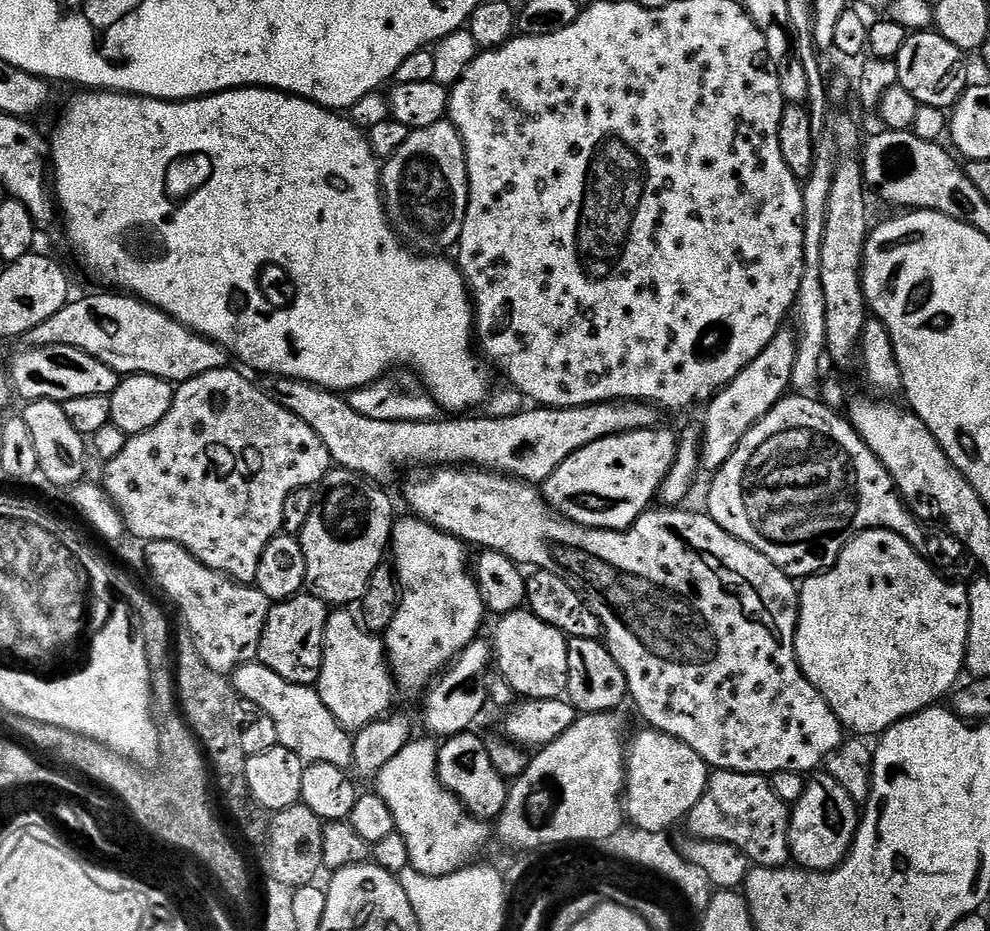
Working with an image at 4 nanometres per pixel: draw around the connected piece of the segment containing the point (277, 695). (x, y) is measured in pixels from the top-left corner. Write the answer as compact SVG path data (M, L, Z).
M253 662L243 664L231 673L230 683L241 700L262 706L278 730L279 747L298 754L308 764L330 762L330 766L347 769L352 764L352 736L326 710L319 691L307 684L291 684L286 678L278 678L274 670L265 664Z

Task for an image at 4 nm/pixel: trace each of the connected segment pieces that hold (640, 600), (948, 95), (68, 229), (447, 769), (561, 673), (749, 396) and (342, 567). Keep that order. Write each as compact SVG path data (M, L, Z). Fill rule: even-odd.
M440 466L429 476L421 480L412 480L404 488L404 496L413 513L419 516L430 526L434 526L443 532L449 532L465 545L477 544L477 549L489 548L495 552L501 552L515 560L521 566L529 566L541 572L558 574L570 590L574 590L583 598L588 609L598 618L602 629L603 643L608 645L614 662L622 670L622 674L628 683L628 694L631 703L636 703L640 716L645 720L649 729L664 732L668 736L678 738L694 754L703 758L709 769L722 772L741 772L751 776L772 778L775 772L804 772L812 774L823 765L834 750L844 743L846 739L845 729L840 719L830 710L830 706L822 698L822 694L804 676L800 663L796 661L796 618L798 615L798 584L793 577L787 576L766 554L754 550L746 542L734 538L718 522L714 522L703 511L680 512L676 506L660 506L655 510L644 512L637 520L624 531L606 530L605 528L583 528L573 520L567 520L565 516L559 516L544 499L541 489L523 480L512 479L509 476L500 475L498 472L483 470L465 470L460 466Z
M936 30L920 32L917 36L909 35L894 58L899 87L905 88L917 105L951 109L960 101L964 89L970 84L967 58L964 50L940 36Z
M238 88L230 92L217 92L215 96L201 96L199 100L182 100L173 102L171 100L150 100L142 96L129 96L122 92L105 92L103 90L84 90L72 100L72 105L64 112L64 117L60 120L60 125L56 128L56 133L50 136L50 180L54 185L54 200L58 205L59 215L64 216L64 232L68 235L68 240L72 243L72 248L76 251L76 256L90 268L96 275L101 276L108 284L113 284L113 289L129 296L135 296L138 300L145 300L150 306L162 310L166 315L173 316L178 323L186 326L192 332L206 337L212 343L228 353L229 357L241 360L245 364L245 369L253 368L264 376L288 376L292 380L305 380L307 384L316 384L319 388L327 388L329 392L337 394L348 394L353 389L366 387L373 384L385 372L390 364L416 364L415 375L419 383L423 385L426 392L431 396L435 404L441 409L449 408L449 413L460 414L466 408L476 408L485 403L490 395L488 388L488 368L489 365L474 351L474 305L468 290L468 283L464 280L463 274L455 263L452 264L448 258L441 258L436 254L417 255L413 249L405 246L400 237L397 236L395 228L388 223L388 213L384 210L384 198L380 186L380 174L382 171L381 161L372 153L372 148L368 144L367 135L352 123L347 115L337 114L335 111L322 108L318 104L313 104L310 100L301 100L299 96L290 96L286 92L277 92L267 88ZM135 228L149 228L156 232L158 239L164 243L165 252L161 256L152 256L147 260L144 256L135 256L128 249L128 244L124 239L131 234Z
M475 731L459 732L456 736L449 736L439 745L436 754L436 769L440 775L440 781L444 783L444 788L450 790L453 795L458 797L464 804L464 809L476 817L477 820L485 822L495 821L497 816L502 814L502 810L506 806L506 798L508 797L509 781L505 780L502 774L498 774L498 770L494 770L494 766L490 762L490 754L488 753L485 741L479 740L475 736Z
M527 610L508 612L495 623L490 635L494 668L506 678L517 697L524 700L561 699L567 693L570 678L569 637Z
M782 330L758 358L754 358L724 388L707 401L708 413L702 423L702 439L700 442L700 466L708 474L715 474L734 454L738 442L746 438L751 428L779 400L783 400L792 388L794 358L796 357L796 333L792 330Z
M339 466L326 473L323 488L324 496L322 492L298 537L305 554L303 587L323 604L352 606L366 594L370 574L385 563L394 523L392 500L379 483Z

